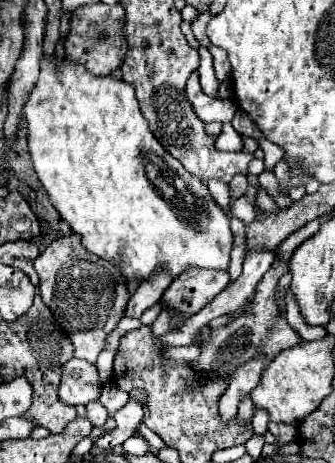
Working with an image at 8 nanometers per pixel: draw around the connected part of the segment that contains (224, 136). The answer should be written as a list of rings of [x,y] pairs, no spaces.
[[[222,123],[222,133],[218,135],[216,139],[216,145],[218,143],[226,143],[228,151],[240,151],[242,149],[242,141],[240,141],[240,135],[236,133],[236,129],[232,127],[232,123]]]

